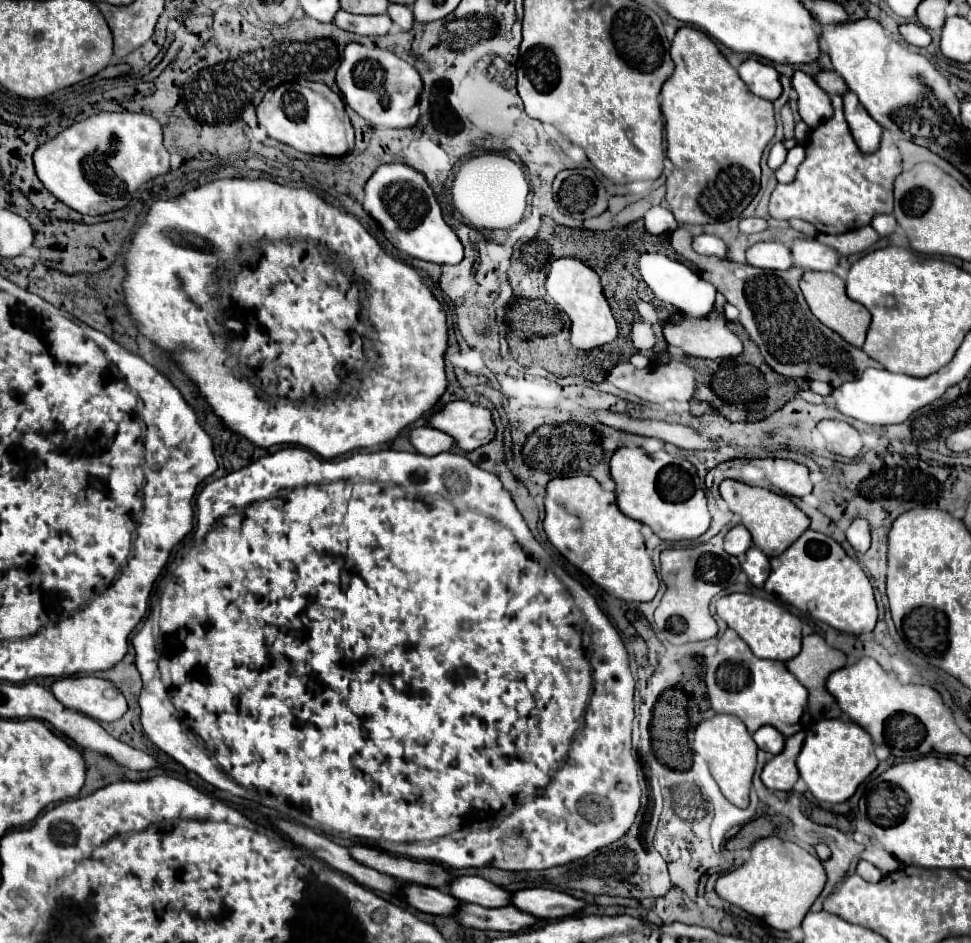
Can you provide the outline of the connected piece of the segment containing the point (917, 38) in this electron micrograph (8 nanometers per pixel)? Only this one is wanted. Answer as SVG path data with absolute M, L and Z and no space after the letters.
M902 23L898 27L898 31L904 37L904 41L910 45L916 45L916 47L928 47L930 45L928 31L918 23Z

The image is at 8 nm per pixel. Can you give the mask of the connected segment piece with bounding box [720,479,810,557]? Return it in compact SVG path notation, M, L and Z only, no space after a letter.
M726 479L720 483L720 495L728 503L732 513L742 517L742 525L750 531L752 541L758 549L762 549L768 557L780 555L792 541L796 541L810 525L810 519L784 495L778 495L764 487L752 487L742 481Z

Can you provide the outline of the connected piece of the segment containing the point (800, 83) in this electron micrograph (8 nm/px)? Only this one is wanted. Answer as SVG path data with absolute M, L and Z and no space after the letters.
M794 71L792 87L798 93L798 113L808 127L814 129L824 121L824 115L832 115L828 95L816 85L816 81L810 75Z

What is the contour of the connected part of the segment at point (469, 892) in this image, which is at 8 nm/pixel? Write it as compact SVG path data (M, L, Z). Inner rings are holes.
M464 875L464 877L456 877L450 885L448 885L448 893L464 903L476 903L482 907L508 907L510 905L510 895L508 891L496 887L494 883L476 877L476 875Z

